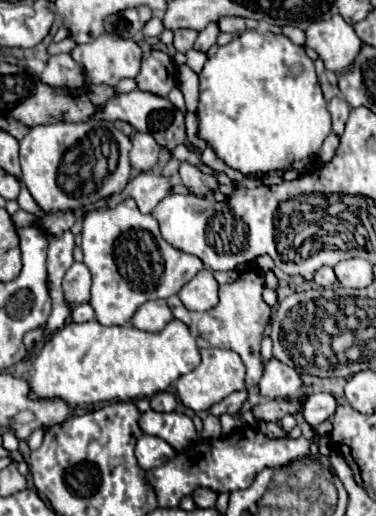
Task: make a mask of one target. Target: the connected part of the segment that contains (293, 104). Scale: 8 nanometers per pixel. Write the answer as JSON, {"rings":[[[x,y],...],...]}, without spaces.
{"rings":[[[244,30],[242,34],[238,34],[232,42],[228,42],[226,46],[220,46],[218,52],[214,56],[208,58],[208,62],[204,64],[204,70],[200,72],[200,102],[198,102],[198,122],[200,122],[200,138],[204,138],[214,150],[216,154],[234,170],[240,170],[242,174],[268,174],[268,172],[276,172],[276,170],[286,170],[290,168],[292,162],[296,160],[306,160],[310,156],[314,156],[324,138],[332,132],[332,116],[328,112],[328,104],[324,100],[322,88],[318,84],[316,78],[316,70],[314,70],[314,62],[306,56],[304,46],[294,44],[290,38],[286,38],[284,34],[274,34],[274,32],[258,32],[258,30]]]}

